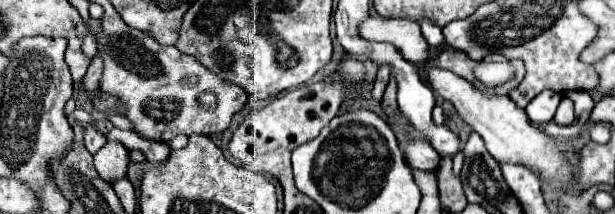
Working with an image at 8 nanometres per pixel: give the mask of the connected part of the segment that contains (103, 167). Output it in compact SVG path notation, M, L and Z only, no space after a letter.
M108 141L94 153L94 167L102 179L108 179L108 183L126 177L128 149L120 141Z

